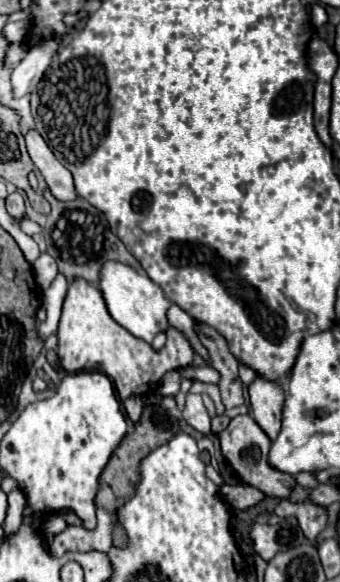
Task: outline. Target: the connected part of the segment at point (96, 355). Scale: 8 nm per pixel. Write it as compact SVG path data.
M78 278L68 286L62 306L62 318L58 326L58 358L66 372L102 370L114 382L120 400L126 400L134 394L142 396L154 392L166 372L190 366L194 360L194 348L180 330L170 328L166 346L162 350L154 350L150 344L116 324L112 316L108 316L108 308L100 296L100 290Z

